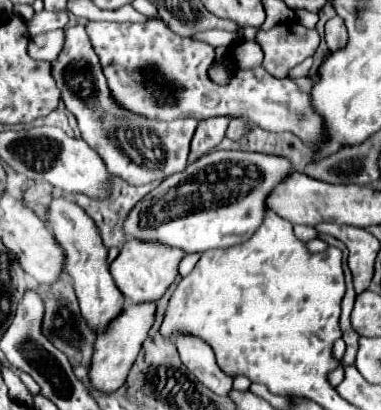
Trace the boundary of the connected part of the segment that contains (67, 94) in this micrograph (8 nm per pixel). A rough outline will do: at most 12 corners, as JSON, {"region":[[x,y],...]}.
{"region":[[84,25],[52,63],[82,139],[130,185],[186,169],[198,121],[118,107]]}

